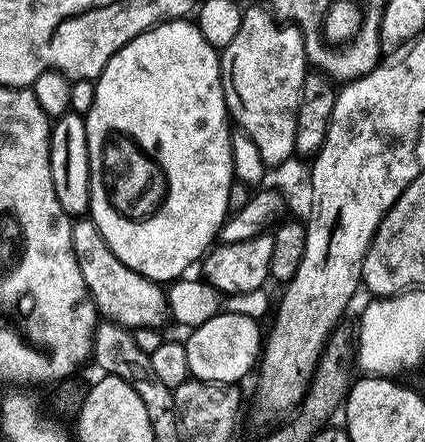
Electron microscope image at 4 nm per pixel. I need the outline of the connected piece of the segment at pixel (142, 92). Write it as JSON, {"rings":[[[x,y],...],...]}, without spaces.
{"rings":[[[174,20],[161,22],[149,30],[145,30],[135,40],[123,44],[111,60],[103,68],[103,72],[95,79],[95,100],[88,114],[84,115],[87,128],[87,152],[89,153],[89,197],[88,217],[99,228],[107,248],[127,264],[135,272],[147,276],[152,282],[172,283],[186,272],[198,265],[209,253],[215,239],[220,235],[221,225],[225,223],[229,208],[229,189],[235,181],[233,177],[233,161],[231,160],[231,119],[225,107],[225,93],[221,83],[221,56],[217,49],[207,40],[203,40],[203,32],[199,32],[196,21]]]}

